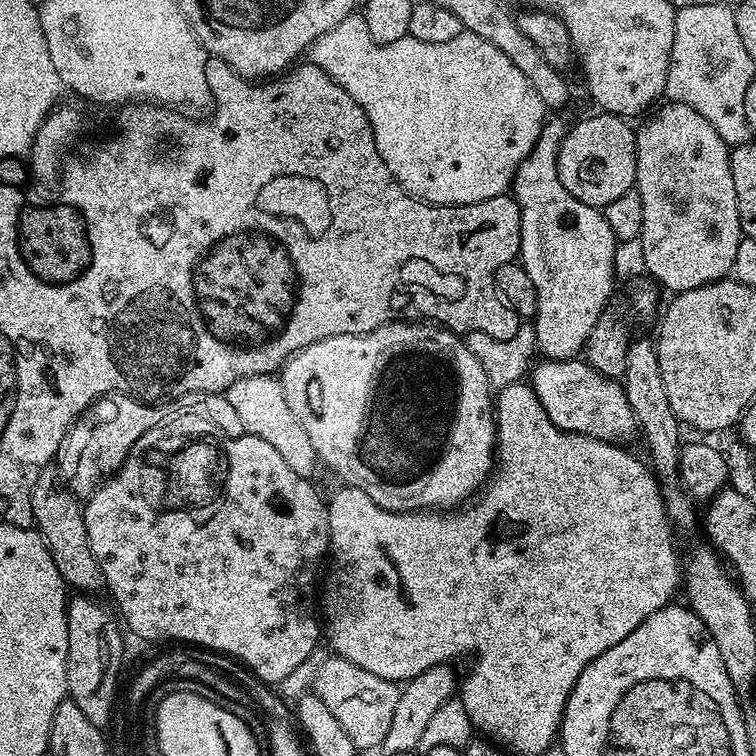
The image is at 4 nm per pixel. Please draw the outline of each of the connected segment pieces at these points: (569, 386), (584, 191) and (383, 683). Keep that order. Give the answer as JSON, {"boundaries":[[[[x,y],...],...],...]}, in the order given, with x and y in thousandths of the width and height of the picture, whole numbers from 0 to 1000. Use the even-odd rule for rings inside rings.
{"boundaries":[[[[720,474],[713,479],[716,481],[710,487],[708,483],[702,488],[701,507],[712,532],[717,532],[717,542],[722,542],[722,553],[728,553],[728,558],[733,558],[733,563],[738,563],[746,571],[763,571],[787,582],[799,582],[803,587],[816,586],[821,590],[829,589],[832,586],[829,582],[840,571],[843,575],[844,562],[839,542],[833,540],[833,532],[825,520],[825,509],[819,501],[798,497],[794,492],[782,487],[778,478],[771,474],[754,476]]],[[[790,147],[788,153],[778,153],[762,165],[753,168],[746,176],[746,187],[735,205],[738,235],[765,267],[782,275],[798,278],[812,262],[823,262],[823,257],[837,253],[841,242],[841,177],[835,164],[824,153],[813,153],[806,148]]],[[[443,866],[438,877],[423,886],[414,917],[426,923],[426,930],[442,944],[447,960],[458,966],[458,976],[468,981],[472,992],[501,991],[507,985],[529,922],[529,910],[520,901],[500,897],[500,892],[489,892],[489,886],[479,886],[479,881],[468,881],[468,876]]]]}

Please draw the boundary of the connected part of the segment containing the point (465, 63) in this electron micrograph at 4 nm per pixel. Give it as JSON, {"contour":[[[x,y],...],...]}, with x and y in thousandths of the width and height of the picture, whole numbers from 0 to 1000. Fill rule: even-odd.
{"contour":[[[467,19],[452,24],[452,29],[442,34],[442,40],[426,45],[426,50],[414,56],[410,79],[426,93],[431,93],[431,98],[437,98],[437,103],[442,103],[442,108],[447,108],[447,114],[452,114],[452,119],[458,119],[458,124],[463,124],[463,130],[468,130],[468,135],[479,140],[492,168],[492,181],[505,214],[511,214],[516,230],[521,230],[524,239],[544,259],[550,259],[565,270],[631,270],[643,262],[668,258],[667,243],[676,245],[681,239],[683,224],[687,222],[694,206],[706,198],[706,188],[712,188],[722,157],[720,135],[713,130],[696,99],[685,93],[664,66],[659,66],[656,61],[634,49],[632,45],[618,41],[608,42],[606,50],[595,50],[595,56],[553,56],[553,50],[538,46],[526,50],[526,56],[501,58],[495,56],[495,50],[489,50],[480,20]]]}

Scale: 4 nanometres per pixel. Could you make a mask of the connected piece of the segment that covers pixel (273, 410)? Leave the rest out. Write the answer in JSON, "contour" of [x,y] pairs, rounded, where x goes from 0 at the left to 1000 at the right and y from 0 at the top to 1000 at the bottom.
{"contour":[[[333,496],[323,497],[315,505],[310,505],[296,520],[302,525],[310,542],[319,550],[321,566],[327,575],[347,579],[349,585],[356,585],[368,601],[382,612],[389,627],[411,634],[415,630],[421,610],[418,597],[411,589],[410,579],[406,578],[405,569],[394,558],[393,550],[384,537],[378,536],[377,519],[366,499],[361,496]]]}

